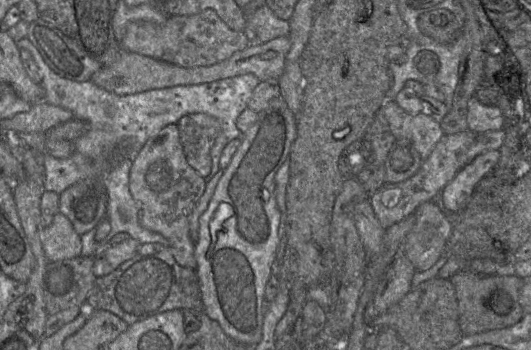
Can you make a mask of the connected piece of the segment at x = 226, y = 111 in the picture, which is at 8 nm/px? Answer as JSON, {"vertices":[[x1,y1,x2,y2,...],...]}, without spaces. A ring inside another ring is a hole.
{"vertices":[[25,37,16,42,19,50,28,51,39,69,40,87,45,91,44,102,70,110,74,118,85,122,88,130,84,135,73,141,74,152,68,158,59,159,50,154,45,155,45,191,61,194,71,185,86,179,101,179,108,195,106,218,111,224,111,230,101,241,95,239,96,228,81,235,81,256,95,257,101,249,111,247,109,241,118,233,127,233,141,244,159,243,168,247,169,241,159,233,142,227,138,220,139,207,129,189,129,175,132,161,147,141,156,136,169,124,176,124,185,115,204,113,216,118,221,124,221,132,211,148,212,168,205,178,205,191,197,202,189,223,189,233,194,243,198,240,199,218,207,209,214,194,216,185,223,171,219,160,225,146,234,139,241,139,242,133,236,122,239,115,248,108,248,102,256,86,261,82,253,74,243,74,211,83,176,86,171,88,149,90,130,95,117,95,108,92,91,81,74,82,60,77,44,62,42,56,33,44],[118,145,128,145,127,156,112,168,107,166,109,156]]}

